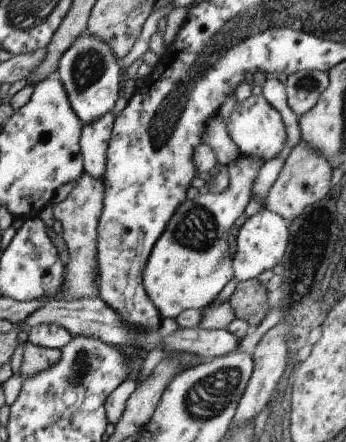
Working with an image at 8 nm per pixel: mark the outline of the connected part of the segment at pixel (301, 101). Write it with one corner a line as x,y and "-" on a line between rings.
299,70
285,79
286,104
299,117
315,105
319,94
327,84
326,73
317,70

